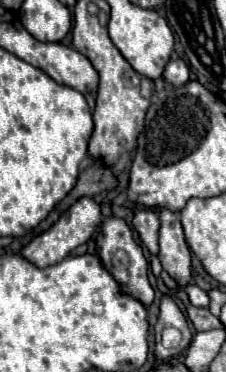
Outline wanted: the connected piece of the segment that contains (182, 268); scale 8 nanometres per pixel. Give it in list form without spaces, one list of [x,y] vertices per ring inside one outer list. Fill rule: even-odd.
[[[162,208],[160,212],[160,252],[158,258],[162,262],[162,268],[178,280],[180,286],[184,286],[190,280],[190,250],[184,240],[182,224],[176,216],[176,212]]]

